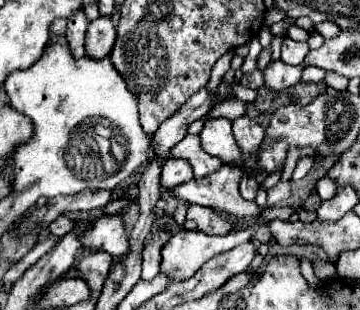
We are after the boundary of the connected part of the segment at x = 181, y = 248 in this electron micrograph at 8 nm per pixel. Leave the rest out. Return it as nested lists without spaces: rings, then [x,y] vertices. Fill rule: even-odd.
[[[283,206],[283,207],[267,207],[262,210],[261,219],[254,222],[248,227],[243,227],[243,229],[233,229],[231,233],[223,235],[223,237],[215,237],[215,235],[205,235],[201,231],[183,231],[183,233],[177,233],[169,239],[169,243],[163,247],[161,255],[163,255],[163,263],[161,263],[161,271],[165,275],[169,275],[173,281],[183,281],[183,279],[189,279],[193,277],[193,273],[205,263],[209,261],[211,257],[223,253],[223,251],[229,251],[241,243],[247,243],[260,227],[262,227],[267,221],[273,219],[281,219],[283,221],[288,220],[288,218],[295,213],[297,210],[293,207]]]

